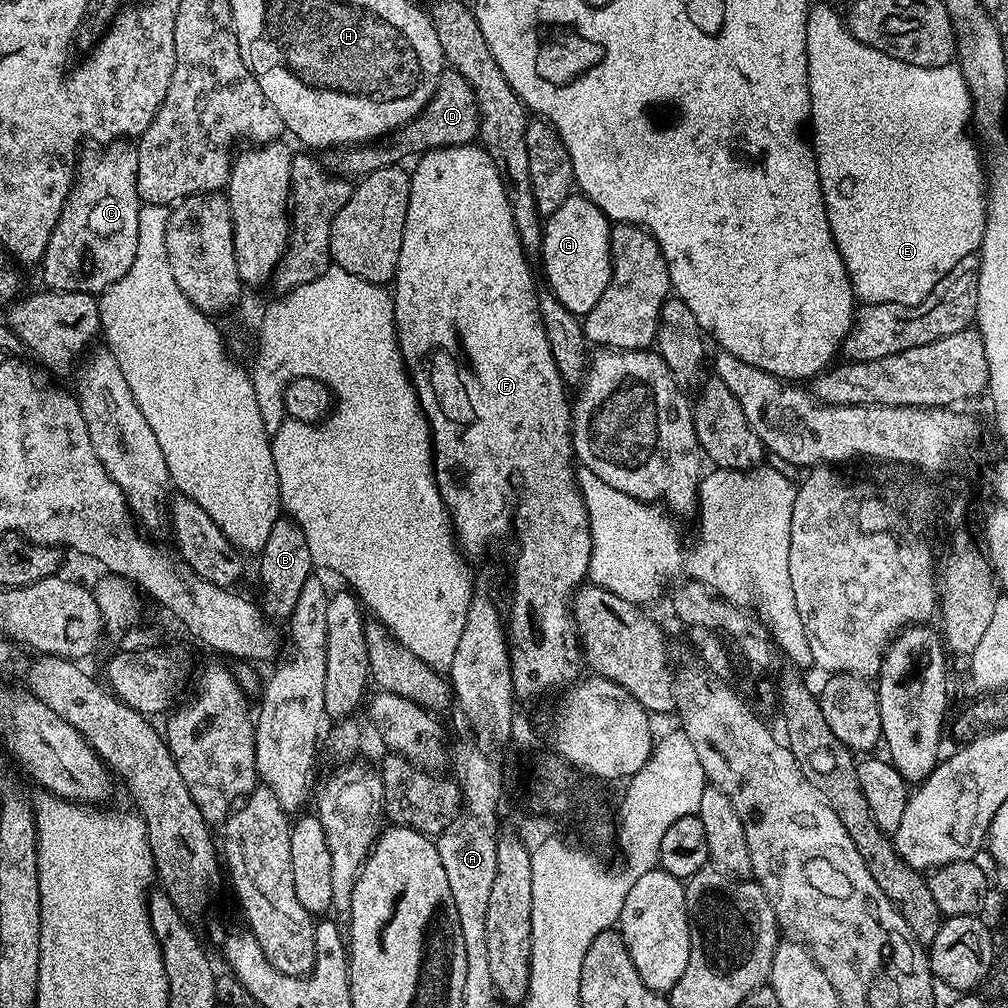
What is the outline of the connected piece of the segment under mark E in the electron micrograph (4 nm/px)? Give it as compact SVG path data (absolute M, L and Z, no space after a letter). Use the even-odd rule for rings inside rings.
M813 3L808 9L808 21L806 22L806 54L808 55L808 89L810 90L810 143L812 151L816 153L816 165L818 166L818 178L822 186L822 198L826 218L830 222L830 230L834 234L834 242L838 246L838 254L842 254L842 262L848 271L848 277L852 279L852 290L856 294L857 301L864 304L905 304L914 306L920 304L962 262L962 258L979 253L980 243L986 230L986 218L988 217L988 201L986 199L986 168L982 163L982 152L976 149L977 141L970 131L972 114L972 95L968 89L968 83L964 72L955 63L937 68L922 69L913 64L902 62L898 58L890 58L862 42L858 38L848 36L847 39L836 41L836 35L848 36L848 25L845 17L840 16L828 4ZM920 76L924 76L925 84L920 88ZM912 176L948 176L948 192L907 192L912 188L916 180ZM853 180L856 188L848 184Z

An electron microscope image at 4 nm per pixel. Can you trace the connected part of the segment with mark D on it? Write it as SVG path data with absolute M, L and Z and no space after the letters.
M445 67L444 72L438 78L438 86L434 90L430 102L410 123L404 125L402 130L397 130L376 143L365 142L355 146L331 149L330 156L332 156L333 164L331 164L331 167L345 178L363 178L374 170L382 170L383 168L399 165L401 162L404 162L400 160L406 159L407 156L413 155L412 157L415 157L417 154L430 152L433 148L449 148L454 144L473 143L479 135L480 115L478 114L478 102L474 98L474 90L470 86L470 82L466 82L466 78L462 78L462 74L458 74L452 68Z

